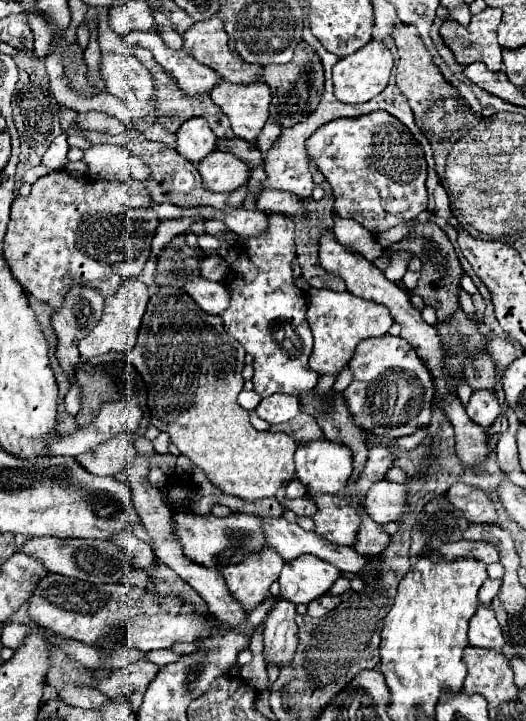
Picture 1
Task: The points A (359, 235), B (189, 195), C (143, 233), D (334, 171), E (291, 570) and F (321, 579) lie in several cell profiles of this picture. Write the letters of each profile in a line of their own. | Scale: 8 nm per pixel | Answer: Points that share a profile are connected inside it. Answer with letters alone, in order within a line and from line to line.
A
B
C
D
E F

